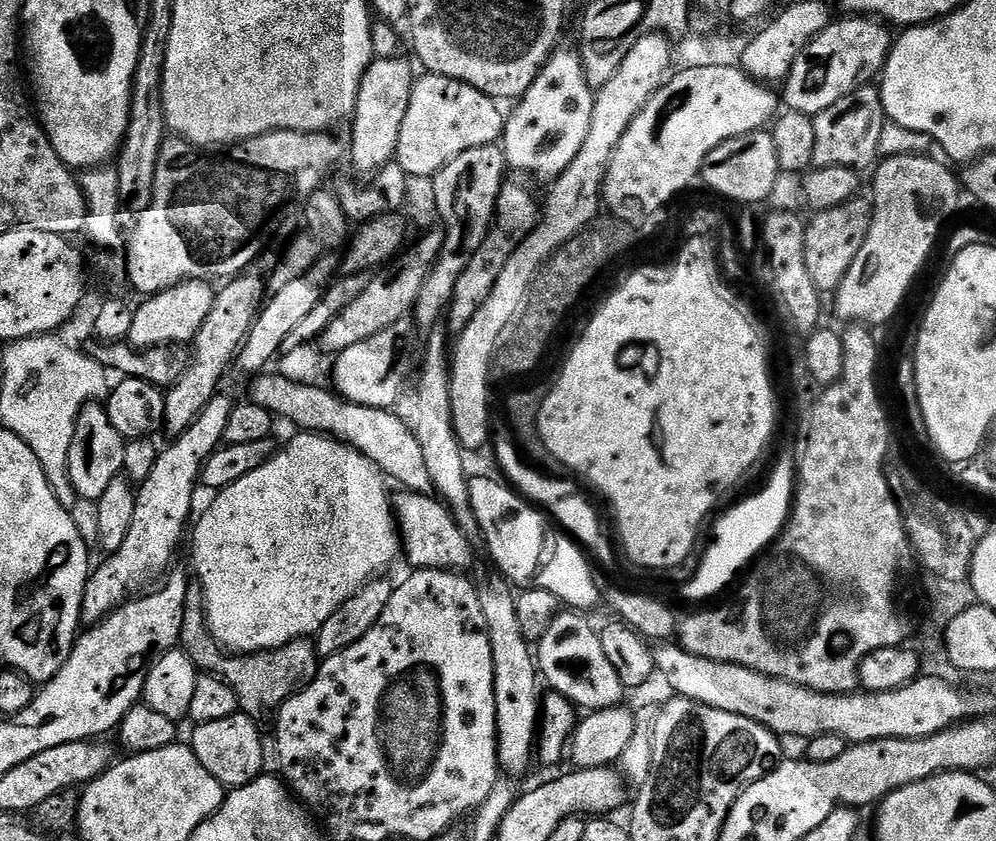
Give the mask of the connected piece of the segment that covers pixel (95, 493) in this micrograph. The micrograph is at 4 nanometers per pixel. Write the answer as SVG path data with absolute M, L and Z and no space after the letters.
M96 402L84 405L76 420L68 459L68 477L79 499L98 501L102 494L106 494L110 482L117 480L123 473L126 444L127 441L110 424L108 411L103 405Z

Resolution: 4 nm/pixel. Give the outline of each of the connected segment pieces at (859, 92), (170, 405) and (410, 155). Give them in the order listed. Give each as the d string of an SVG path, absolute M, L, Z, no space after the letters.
M857 86L846 98L838 98L834 106L826 106L814 117L814 165L818 168L871 169L878 160L879 138L886 123L884 103L879 87Z
M241 274L231 277L224 289L216 292L216 301L212 303L210 314L206 322L198 330L194 347L190 352L190 360L186 371L180 375L178 383L167 389L164 401L166 414L164 415L163 431L169 432L169 437L182 435L190 425L202 414L206 402L217 395L220 379L228 368L228 363L237 359L241 344L248 337L248 331L256 321L257 315L265 303L264 284L252 274Z
M424 74L420 81L411 85L406 118L402 118L402 130L394 157L409 177L435 177L458 154L474 150L474 146L495 144L504 135L505 113L491 96L474 90L461 80Z

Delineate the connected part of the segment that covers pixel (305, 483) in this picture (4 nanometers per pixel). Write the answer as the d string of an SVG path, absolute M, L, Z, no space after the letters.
M300 432L296 434L296 437L289 442L288 445L284 444L283 447L279 449L275 456L270 457L264 465L258 466L256 470L252 470L245 477L238 478L238 482L234 482L230 486L219 489L215 493L216 496L212 500L212 505L205 510L204 513L199 516L195 521L194 527L190 532L190 540L192 536L192 560L196 563L196 568L200 571L200 576L198 576L198 583L204 587L204 610L208 618L208 628L212 632L212 636L216 640L217 644L223 646L229 653L232 654L251 654L253 652L267 652L274 648L281 648L283 644L288 644L291 640L303 640L305 638L315 637L316 633L319 632L322 622L326 622L326 618L330 618L339 610L342 605L348 601L349 598L353 596L354 593L358 591L359 588L363 588L365 584L369 583L373 578L379 577L380 572L383 568L388 568L396 560L396 555L399 557L402 552L402 537L398 531L398 520L394 515L394 504L390 499L388 500L388 488L389 485L386 483L386 477L383 472L380 471L376 465L370 462L370 458L363 456L360 451L356 448L351 448L350 445L344 443L342 440L334 440L331 436L325 436L323 434L317 434L315 432Z

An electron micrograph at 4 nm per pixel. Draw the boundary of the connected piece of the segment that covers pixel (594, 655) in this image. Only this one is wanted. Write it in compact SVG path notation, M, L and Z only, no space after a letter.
M564 610L557 614L554 622L550 622L546 634L542 634L534 648L539 675L547 687L548 684L552 687L549 689L555 695L563 696L577 709L615 708L626 695L625 686L614 666L610 666L610 658L606 658L602 651L599 631L595 627L592 629L591 622L580 616L583 615L579 611Z

